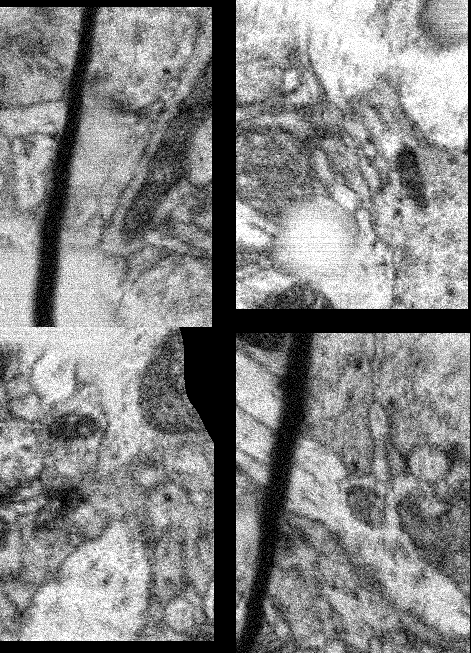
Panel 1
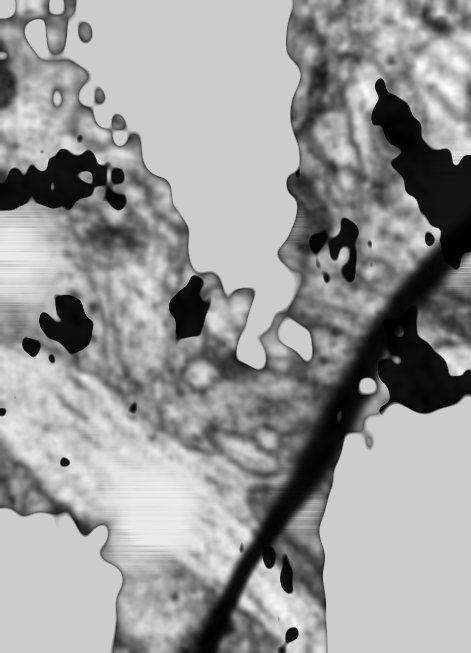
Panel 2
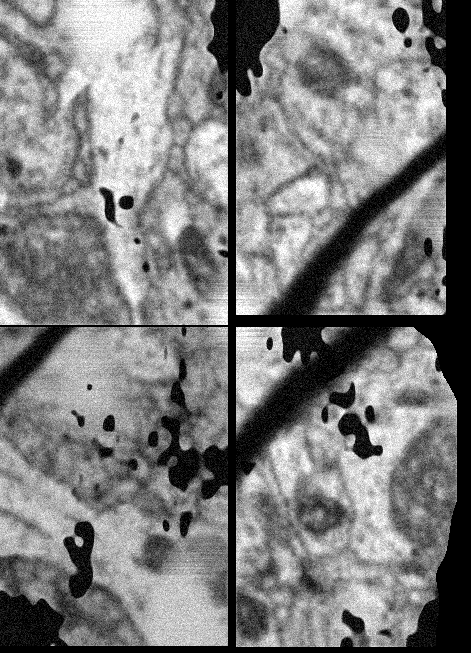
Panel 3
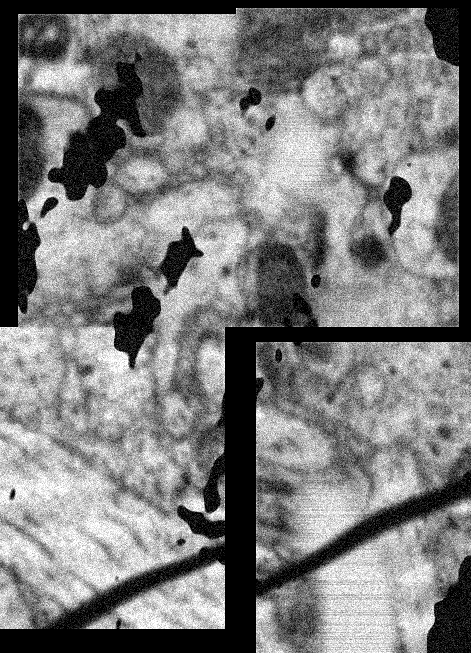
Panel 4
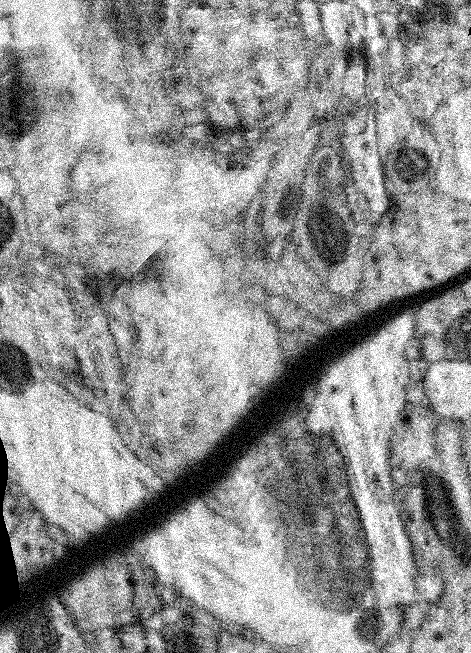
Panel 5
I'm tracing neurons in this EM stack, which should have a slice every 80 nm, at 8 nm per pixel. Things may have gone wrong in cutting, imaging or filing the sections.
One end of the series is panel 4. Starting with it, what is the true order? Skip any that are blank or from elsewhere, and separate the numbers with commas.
4, 2, 5, 3, 1

